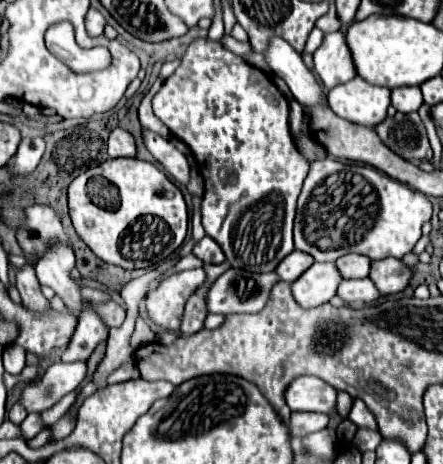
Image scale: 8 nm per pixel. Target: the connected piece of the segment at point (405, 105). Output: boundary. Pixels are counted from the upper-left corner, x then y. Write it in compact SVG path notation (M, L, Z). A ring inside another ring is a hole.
M396 87L392 91L392 105L400 113L412 113L418 111L422 105L422 91L420 87Z

